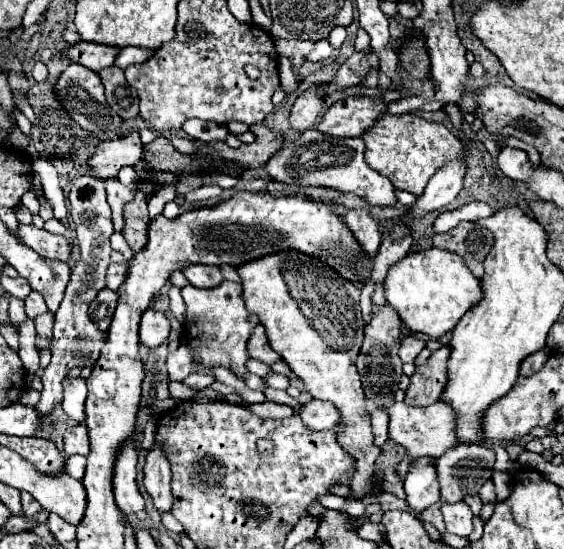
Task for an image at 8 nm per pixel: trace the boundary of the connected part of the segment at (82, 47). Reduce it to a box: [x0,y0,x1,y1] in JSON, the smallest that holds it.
[64,42,120,72]

